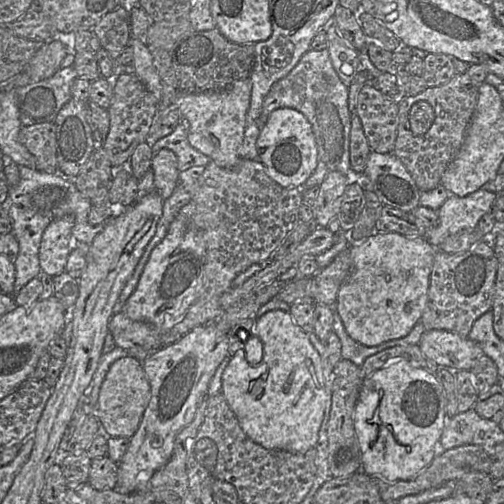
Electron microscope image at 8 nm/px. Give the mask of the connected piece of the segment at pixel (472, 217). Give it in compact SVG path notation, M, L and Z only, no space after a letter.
M479 189L464 197L451 195L437 210L438 225L425 229L424 239L433 247L450 235L476 230L480 219L491 212L497 194Z

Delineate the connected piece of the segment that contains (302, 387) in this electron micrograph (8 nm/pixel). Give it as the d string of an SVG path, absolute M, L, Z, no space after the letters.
M271 310L260 316L253 328L252 336L258 337L263 344L263 358L261 363L250 365L245 357L244 349L239 349L231 358L228 366L222 374L222 391L226 402L235 414L240 427L244 433L255 443L261 445L268 450L280 450L294 453L305 453L311 448L315 448L318 441L319 429L322 424L326 405L326 386L324 381L324 369L321 358L309 340L309 336L304 332L293 320L289 312L282 310Z

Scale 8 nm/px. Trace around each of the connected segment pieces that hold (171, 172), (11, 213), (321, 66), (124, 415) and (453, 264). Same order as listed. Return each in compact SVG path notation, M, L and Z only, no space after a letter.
M168 148L159 150L152 157L151 170L154 173L154 190L162 199L168 199L176 187L179 175L175 153Z
M19 166L20 180L17 185L9 187L9 194L2 208L12 224L12 234L19 244L15 266L15 296L33 278L38 277L41 268L39 249L42 235L46 227L54 220L65 215L73 215L75 222L72 228L72 240L91 245L95 237L100 234L106 222L91 225L88 215L92 207L90 199L85 197L75 186L73 179L60 173L46 173L27 166Z
M309 50L285 77L273 84L263 101L258 121L264 125L270 113L277 108L298 110L312 125L319 160L327 165L329 171L338 171L351 178L357 177L351 169L349 158L351 114L348 96L348 87L335 71L329 51Z
M122 357L116 360L107 372L98 397L96 415L101 423L101 432L107 437L130 439L139 427L150 398L150 385L142 362L135 357Z
M489 240L477 242L461 254L437 249L427 301L420 319L425 331L444 330L468 338L473 323L492 308L496 273L497 258Z

